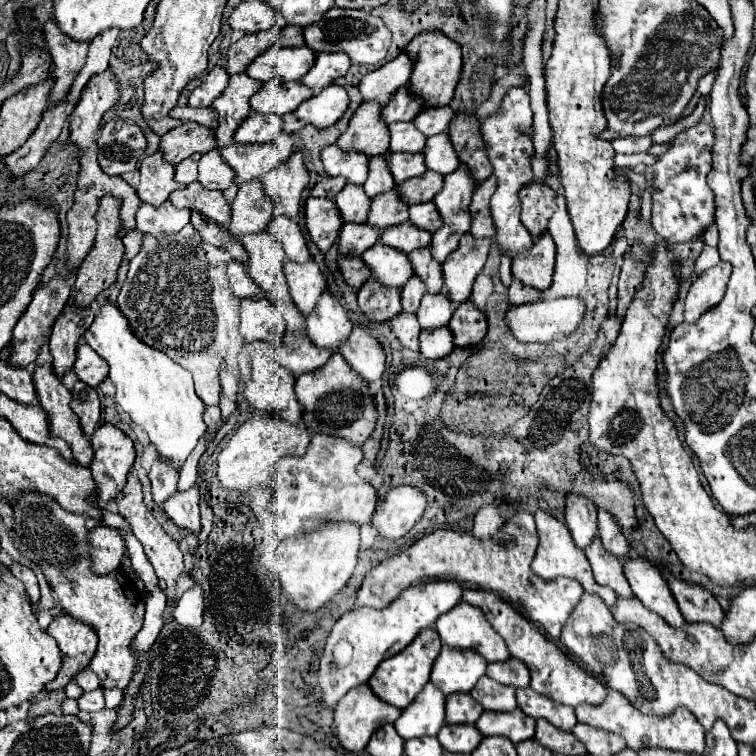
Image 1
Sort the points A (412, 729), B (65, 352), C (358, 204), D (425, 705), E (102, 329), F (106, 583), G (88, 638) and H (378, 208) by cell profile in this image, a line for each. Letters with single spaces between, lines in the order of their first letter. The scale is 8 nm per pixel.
A D
B
C
E
F
G
H

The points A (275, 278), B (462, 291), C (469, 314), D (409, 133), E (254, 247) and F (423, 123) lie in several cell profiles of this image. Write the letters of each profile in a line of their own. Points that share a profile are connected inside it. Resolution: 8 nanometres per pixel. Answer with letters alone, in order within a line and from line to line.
A E
B
C
D
F

